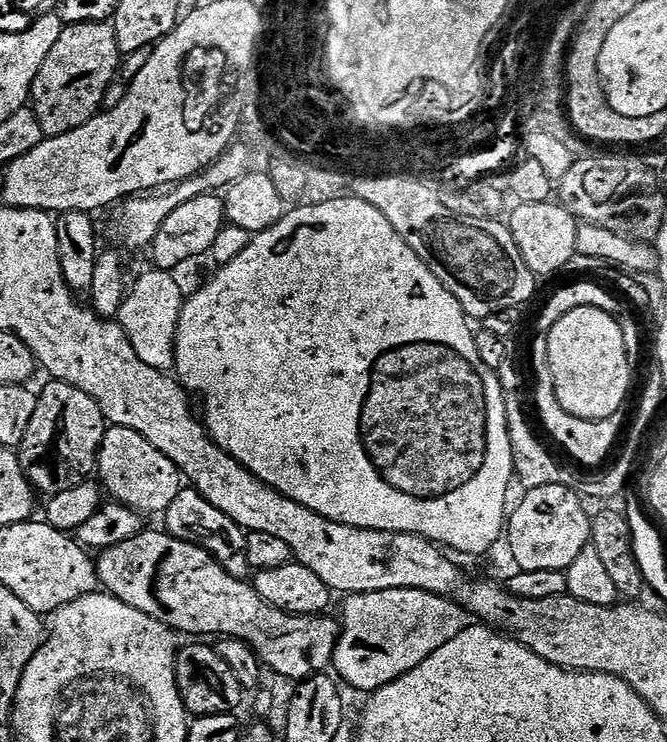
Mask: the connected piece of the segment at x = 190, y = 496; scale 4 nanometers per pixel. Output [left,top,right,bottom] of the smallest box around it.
[164,488,252,579]

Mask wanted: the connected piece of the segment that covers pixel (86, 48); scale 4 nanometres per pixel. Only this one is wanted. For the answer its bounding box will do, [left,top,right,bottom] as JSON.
[30,23,122,137]

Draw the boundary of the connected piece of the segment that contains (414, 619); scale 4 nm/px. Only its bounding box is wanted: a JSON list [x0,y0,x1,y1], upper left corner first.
[335,590,470,694]

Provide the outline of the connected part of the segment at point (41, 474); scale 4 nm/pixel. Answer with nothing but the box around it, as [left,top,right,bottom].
[18,380,105,498]

